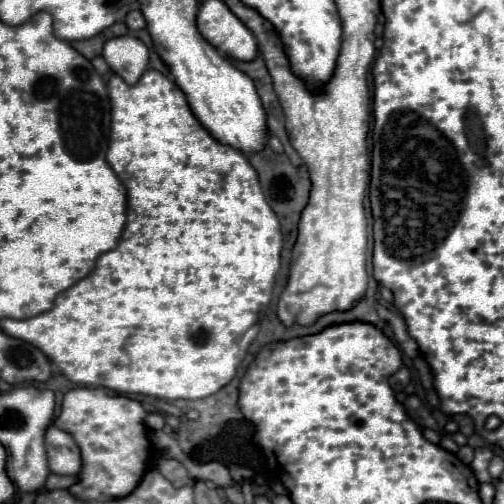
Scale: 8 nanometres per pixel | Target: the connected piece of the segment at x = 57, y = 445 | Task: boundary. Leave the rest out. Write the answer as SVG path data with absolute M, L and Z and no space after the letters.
M54 426L48 428L46 432L46 454L48 454L48 466L52 474L74 476L82 466L80 450L74 444L72 436Z

